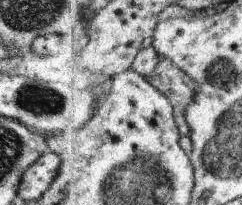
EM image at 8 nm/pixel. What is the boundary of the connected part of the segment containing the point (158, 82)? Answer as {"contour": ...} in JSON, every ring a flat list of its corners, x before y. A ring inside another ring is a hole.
{"contour":[[163,57,150,84,161,91,174,107,175,124,181,136,190,137,191,128,186,119,186,111,197,94,198,83,181,68,175,66,173,60]]}

